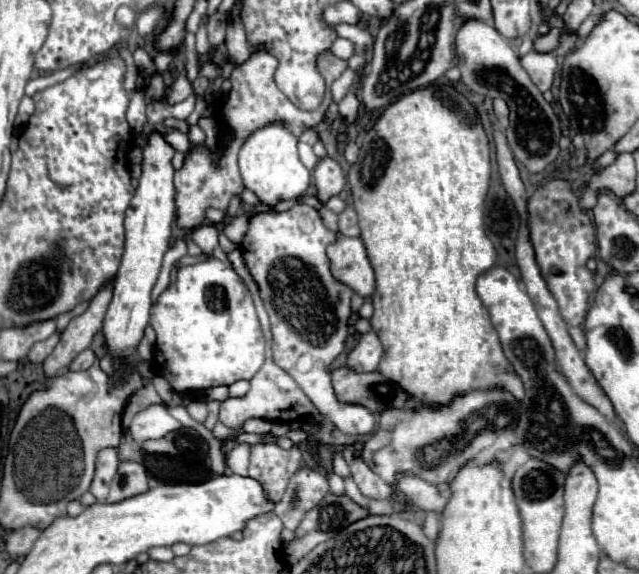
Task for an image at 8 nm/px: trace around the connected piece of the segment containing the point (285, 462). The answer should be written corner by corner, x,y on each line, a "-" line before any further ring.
257,444
251,448
251,464
249,464
249,476
263,482
263,484
279,484
281,488
265,488
267,498
277,502
281,500
285,486
293,472
301,466
301,454
299,448
283,450
277,444

